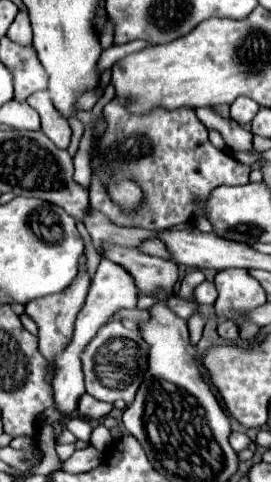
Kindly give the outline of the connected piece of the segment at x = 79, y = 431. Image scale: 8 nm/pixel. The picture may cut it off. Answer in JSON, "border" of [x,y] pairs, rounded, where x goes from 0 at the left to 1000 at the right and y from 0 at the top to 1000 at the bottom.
{"border":[[[273,865],[247,884],[255,884],[255,894],[273,900],[288,913],[310,913],[310,917],[332,913],[332,896],[339,896],[339,884],[332,884],[332,880],[317,880],[317,876]]]}

